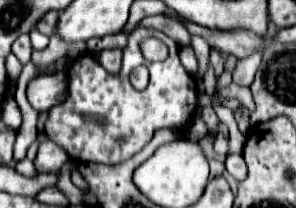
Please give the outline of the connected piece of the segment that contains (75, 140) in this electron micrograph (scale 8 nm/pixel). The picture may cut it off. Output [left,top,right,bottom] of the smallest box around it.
[46,27,198,165]

